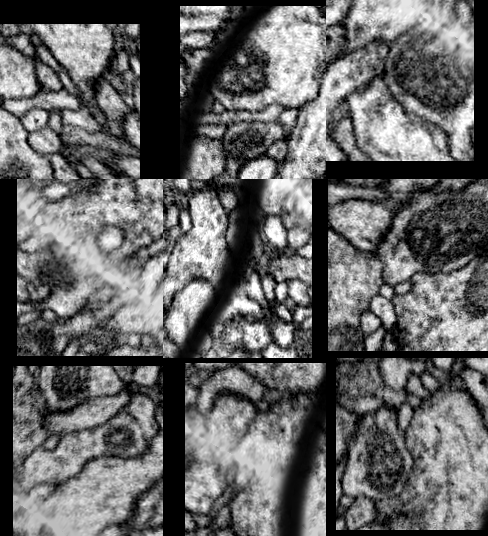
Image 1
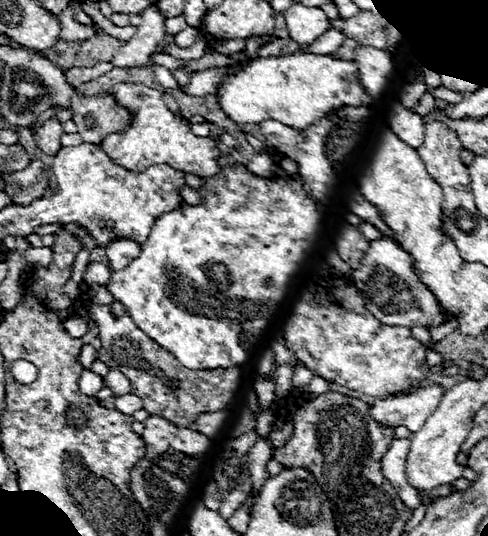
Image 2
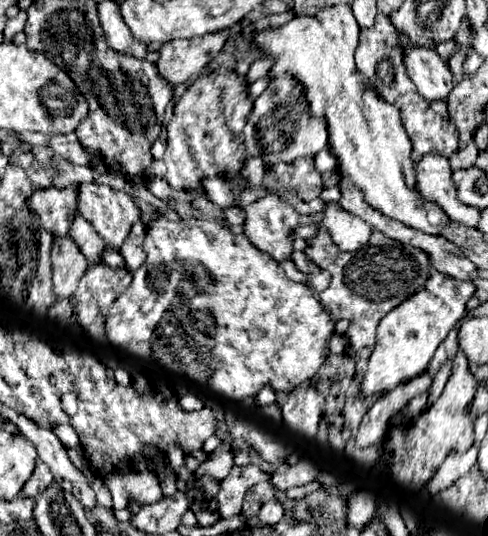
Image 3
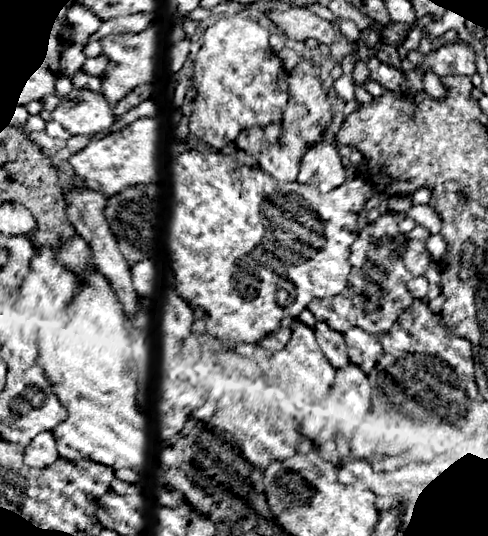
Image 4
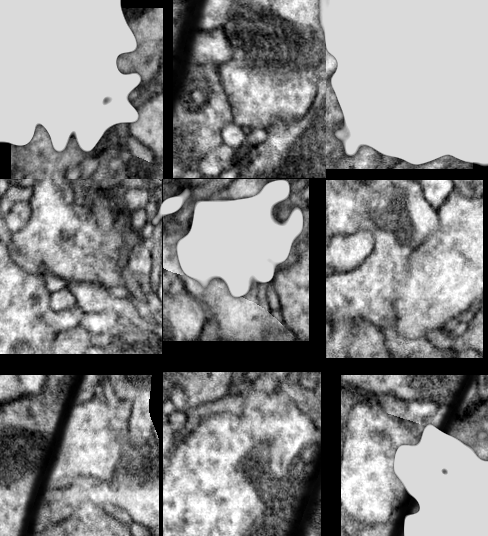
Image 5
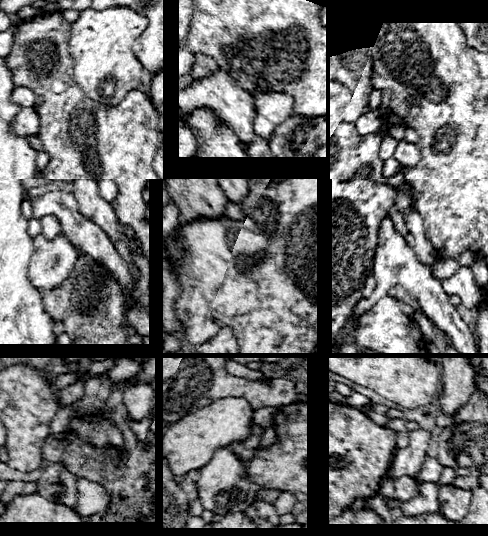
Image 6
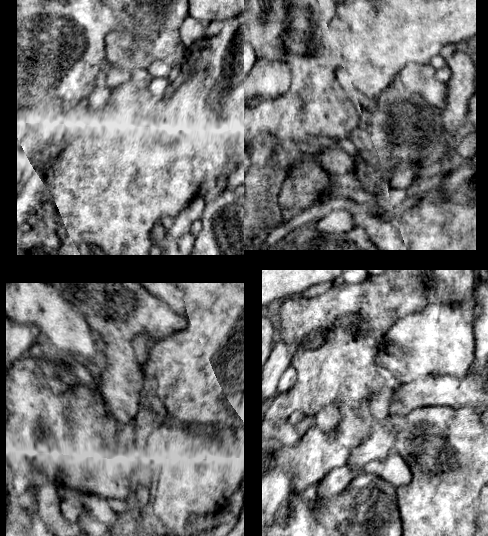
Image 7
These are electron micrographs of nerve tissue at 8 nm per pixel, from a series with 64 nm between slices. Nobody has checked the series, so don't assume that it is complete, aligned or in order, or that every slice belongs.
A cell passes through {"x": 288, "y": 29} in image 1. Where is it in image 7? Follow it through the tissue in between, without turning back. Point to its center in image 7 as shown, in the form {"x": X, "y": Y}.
{"x": 436, "y": 343}

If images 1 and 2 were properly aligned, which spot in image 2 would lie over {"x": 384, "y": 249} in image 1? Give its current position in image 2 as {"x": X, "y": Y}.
{"x": 185, "y": 436}

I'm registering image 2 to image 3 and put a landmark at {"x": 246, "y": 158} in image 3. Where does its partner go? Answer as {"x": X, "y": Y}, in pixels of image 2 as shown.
{"x": 359, "y": 303}

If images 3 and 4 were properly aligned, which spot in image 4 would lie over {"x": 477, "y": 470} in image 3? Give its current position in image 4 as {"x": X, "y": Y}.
{"x": 100, "y": 20}

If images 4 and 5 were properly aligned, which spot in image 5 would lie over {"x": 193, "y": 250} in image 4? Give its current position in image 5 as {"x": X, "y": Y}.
{"x": 199, "y": 462}

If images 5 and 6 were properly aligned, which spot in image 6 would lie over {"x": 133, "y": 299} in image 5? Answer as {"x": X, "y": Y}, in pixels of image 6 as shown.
{"x": 411, "y": 429}

